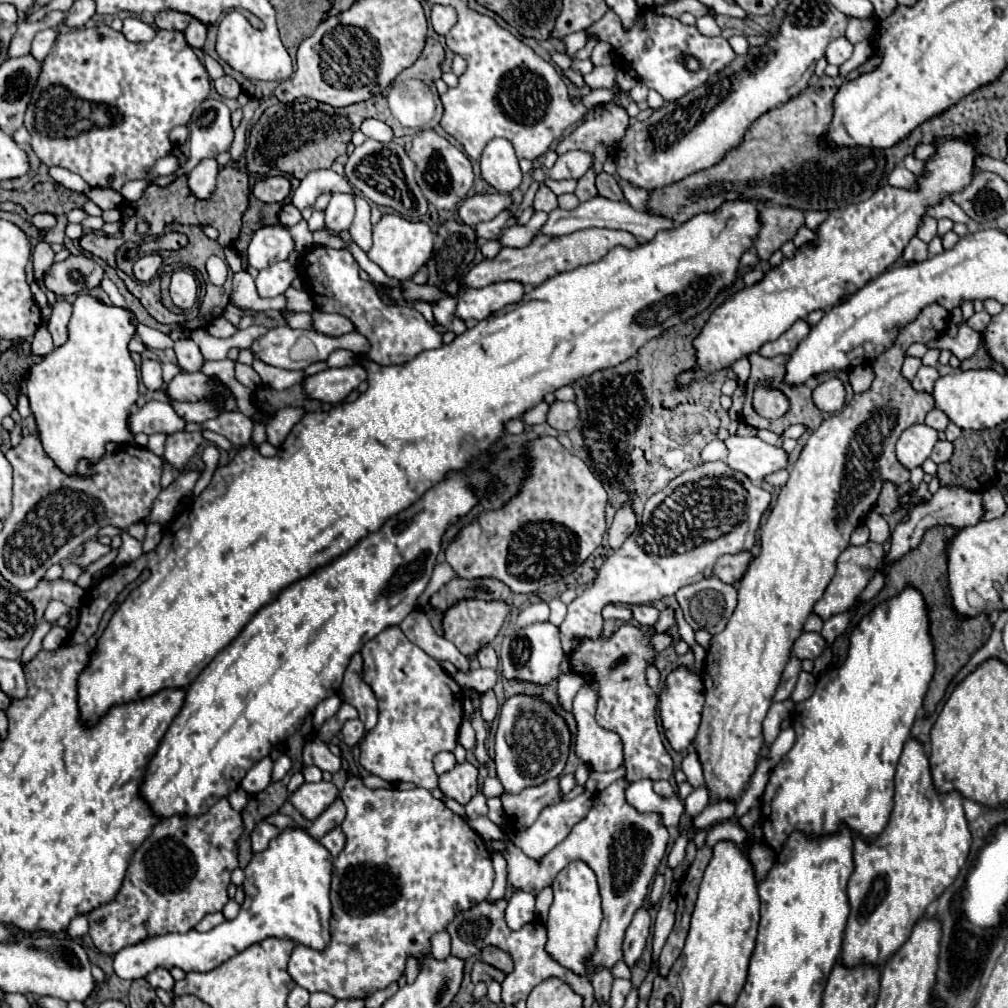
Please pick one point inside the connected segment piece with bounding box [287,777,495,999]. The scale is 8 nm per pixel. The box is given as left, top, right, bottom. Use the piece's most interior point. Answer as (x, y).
(410, 865)

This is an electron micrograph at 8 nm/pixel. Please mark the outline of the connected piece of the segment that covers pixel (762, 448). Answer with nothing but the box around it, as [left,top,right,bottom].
[727,435,789,483]

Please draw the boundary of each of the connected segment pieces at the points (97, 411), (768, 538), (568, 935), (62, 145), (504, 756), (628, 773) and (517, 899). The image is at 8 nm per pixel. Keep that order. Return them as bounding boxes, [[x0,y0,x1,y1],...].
[[25,295,139,477],[695,303,949,805],[545,861,603,977],[25,25,211,191],[495,695,569,793],[569,623,673,781],[505,891,535,931]]

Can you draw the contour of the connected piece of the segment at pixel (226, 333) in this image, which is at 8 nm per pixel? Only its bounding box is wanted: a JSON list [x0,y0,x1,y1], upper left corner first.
[207,317,237,337]

